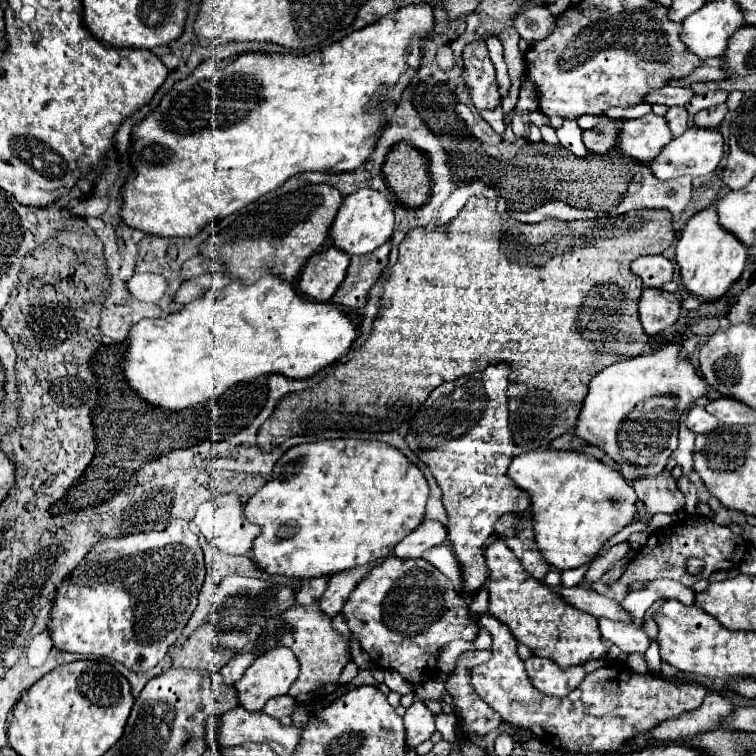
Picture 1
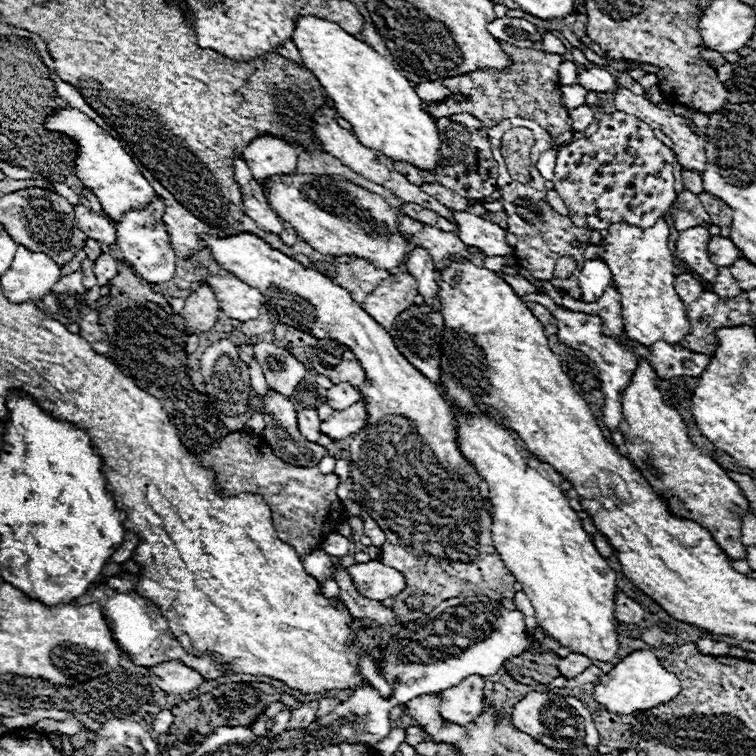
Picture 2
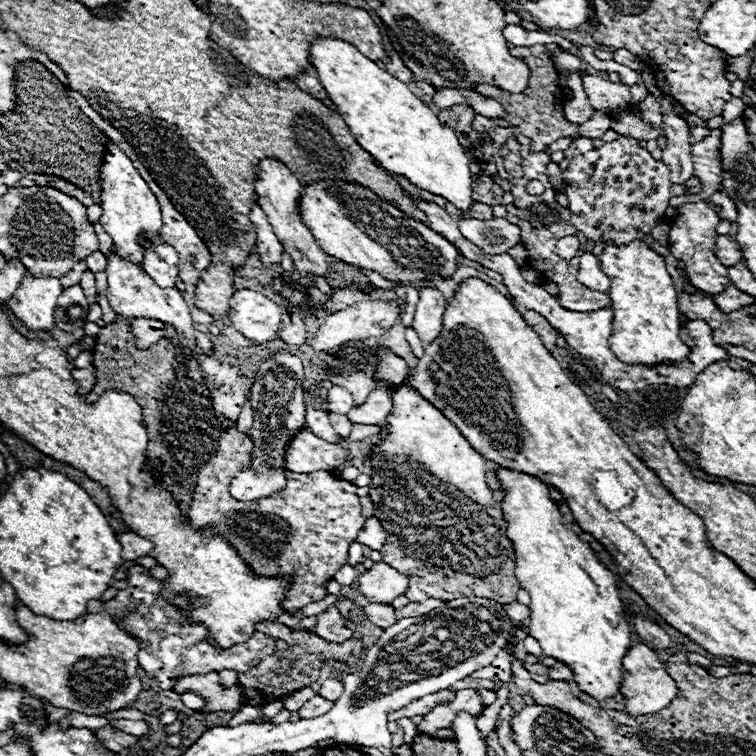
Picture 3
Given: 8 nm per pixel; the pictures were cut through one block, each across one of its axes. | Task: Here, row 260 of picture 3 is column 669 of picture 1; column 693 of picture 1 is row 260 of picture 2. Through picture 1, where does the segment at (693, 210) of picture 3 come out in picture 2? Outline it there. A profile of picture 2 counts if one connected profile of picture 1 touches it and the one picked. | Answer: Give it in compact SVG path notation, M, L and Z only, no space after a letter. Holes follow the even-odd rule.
M712 222L688 228L680 232L676 240L676 258L684 260L690 266L690 270L706 284L714 284L718 276L718 266L714 266L708 258L710 226Z

